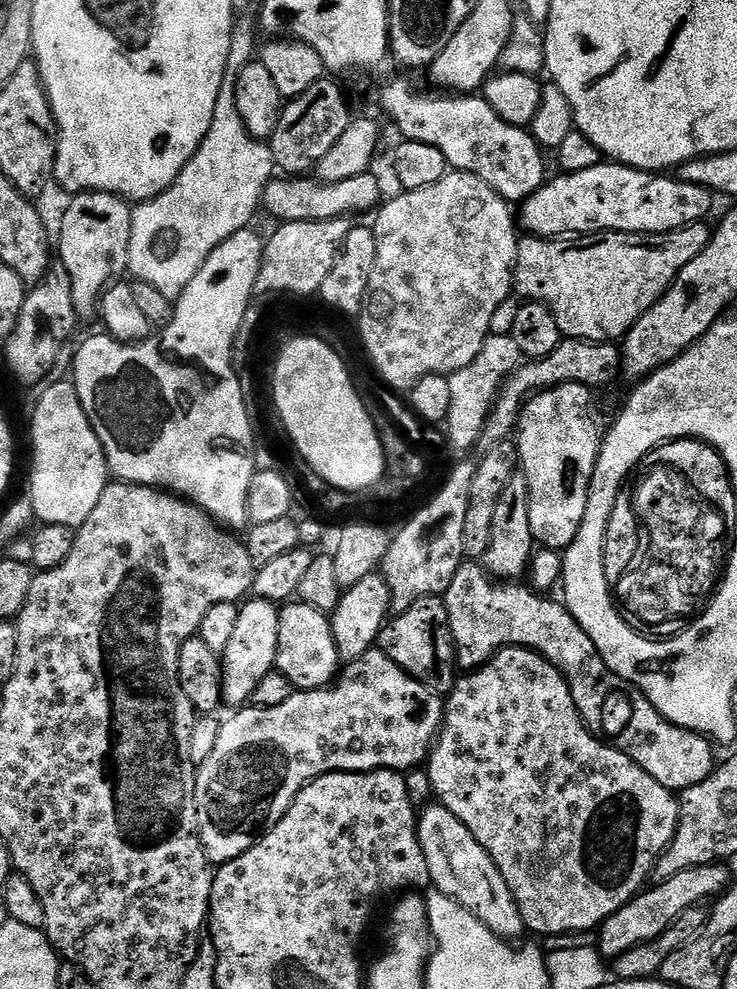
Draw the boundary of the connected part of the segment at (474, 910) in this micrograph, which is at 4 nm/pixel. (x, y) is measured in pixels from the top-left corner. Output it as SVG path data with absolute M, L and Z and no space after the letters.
M439 802L425 807L418 816L416 836L420 840L422 854L426 854L431 887L435 891L453 896L501 940L516 942L520 935L525 935L526 929L518 910L518 902L514 894L510 894L506 878L502 878L498 866L494 866L494 858L490 858L490 854L482 850L470 830L466 830L466 826L462 826L462 822L458 822L458 818L450 814L450 810L446 810Z

